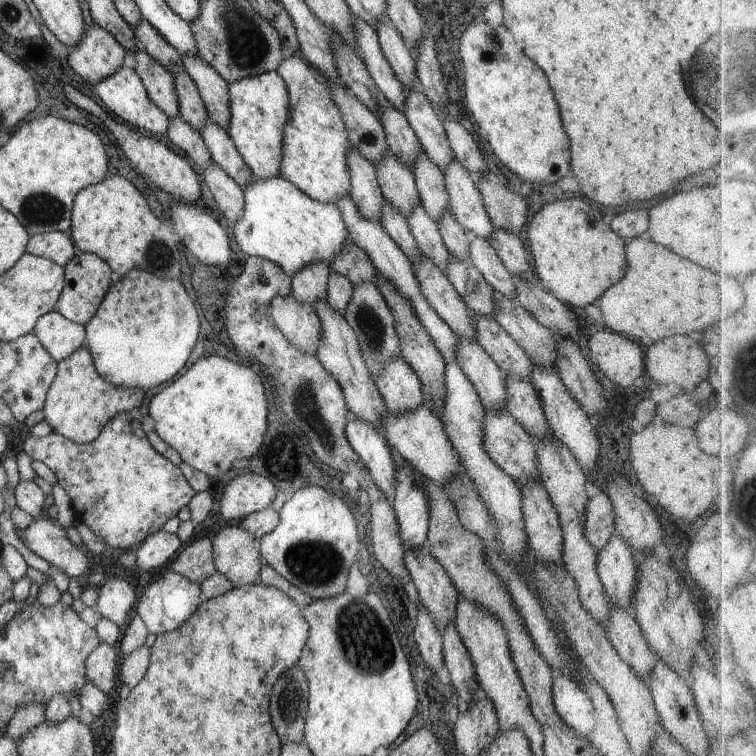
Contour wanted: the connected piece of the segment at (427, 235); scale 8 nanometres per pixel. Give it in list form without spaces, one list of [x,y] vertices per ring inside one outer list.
[[[416,204],[412,214],[406,217],[412,236],[418,245],[420,253],[426,258],[430,258],[444,274],[446,274],[446,264],[450,254],[440,234],[437,221],[432,220],[421,204]]]

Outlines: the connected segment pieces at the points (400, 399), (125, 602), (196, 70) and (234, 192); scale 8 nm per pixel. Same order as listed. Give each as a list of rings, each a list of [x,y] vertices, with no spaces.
[[[394,356],[386,368],[373,380],[392,416],[423,406],[422,385],[410,364],[401,356]]]
[[[114,578],[102,582],[98,590],[97,606],[101,616],[114,622],[120,629],[126,627],[128,614],[132,612],[132,606],[137,600],[134,588],[128,582]]]
[[[181,56],[186,74],[192,78],[199,90],[208,118],[222,130],[228,130],[230,120],[229,84],[212,66],[199,56]]]
[[[216,162],[208,164],[202,172],[202,178],[206,186],[212,192],[212,198],[218,204],[218,210],[224,214],[229,224],[234,224],[236,220],[242,218],[244,212],[244,192],[234,178],[230,178]]]

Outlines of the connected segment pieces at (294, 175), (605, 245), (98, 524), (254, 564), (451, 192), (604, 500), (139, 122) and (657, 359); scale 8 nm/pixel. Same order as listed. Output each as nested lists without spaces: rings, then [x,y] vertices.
[[[297,51],[283,59],[278,66],[290,96],[290,118],[284,126],[280,177],[294,183],[298,190],[322,204],[336,204],[350,192],[350,166],[348,150],[353,147],[348,130],[332,94],[324,82],[324,76],[305,61]]]
[[[581,194],[568,195],[562,200],[542,206],[532,216],[532,220],[528,222],[528,227],[524,230],[522,236],[528,238],[528,244],[530,244],[532,271],[538,274],[544,288],[565,305],[584,308],[589,304],[596,304],[602,294],[613,284],[622,280],[626,274],[625,243],[608,224],[603,222],[603,218],[602,213],[594,206],[590,206],[590,202],[586,202]]]
[[[136,413],[116,414],[90,444],[78,444],[52,431],[45,437],[28,436],[22,448],[32,460],[44,462],[54,472],[58,484],[70,497],[77,523],[84,522],[110,548],[126,550],[137,542],[141,543],[150,534],[161,530],[196,493],[184,478],[180,467],[152,447]]]
[[[236,526],[222,528],[213,542],[214,568],[230,580],[231,588],[254,584],[260,564],[260,541]]]
[[[456,159],[450,160],[443,174],[446,192],[450,196],[450,211],[458,224],[469,234],[489,241],[495,226],[486,212],[482,194],[478,190],[479,176],[470,174]]]
[[[606,491],[586,501],[584,536],[598,551],[602,550],[615,534],[615,514],[612,502]]]
[[[122,67],[116,74],[100,80],[98,84],[90,86],[92,98],[99,102],[108,112],[112,112],[114,116],[118,116],[120,120],[124,120],[132,128],[145,130],[151,134],[161,134],[167,136],[169,125],[169,116],[166,116],[162,110],[158,108],[148,96],[146,88],[142,84],[142,80],[136,71],[131,68]]]
[[[674,335],[659,340],[648,347],[645,359],[645,373],[654,380],[654,382],[668,385],[670,383],[678,384],[690,394],[695,386],[710,377],[711,360],[704,352],[698,337],[689,335]]]

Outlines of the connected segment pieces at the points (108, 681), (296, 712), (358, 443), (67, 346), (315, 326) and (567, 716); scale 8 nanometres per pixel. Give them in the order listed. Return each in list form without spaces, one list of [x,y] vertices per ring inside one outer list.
[[[101,642],[86,660],[85,674],[87,681],[100,688],[107,697],[116,686],[116,668],[120,666],[116,660],[120,656],[116,646]]]
[[[299,664],[286,670],[274,683],[270,695],[270,716],[282,745],[304,741],[308,697],[307,678]]]
[[[348,413],[346,438],[354,452],[362,459],[372,480],[393,504],[396,496],[396,470],[392,453],[385,437],[368,422]]]
[[[57,310],[38,318],[33,333],[56,362],[74,354],[86,340],[85,325],[64,318]]]
[[[292,293],[276,295],[271,302],[270,314],[290,344],[310,356],[318,356],[322,322],[312,304],[296,302]]]
[[[556,673],[552,698],[558,716],[579,735],[588,738],[595,727],[595,708],[586,691],[567,675]]]

